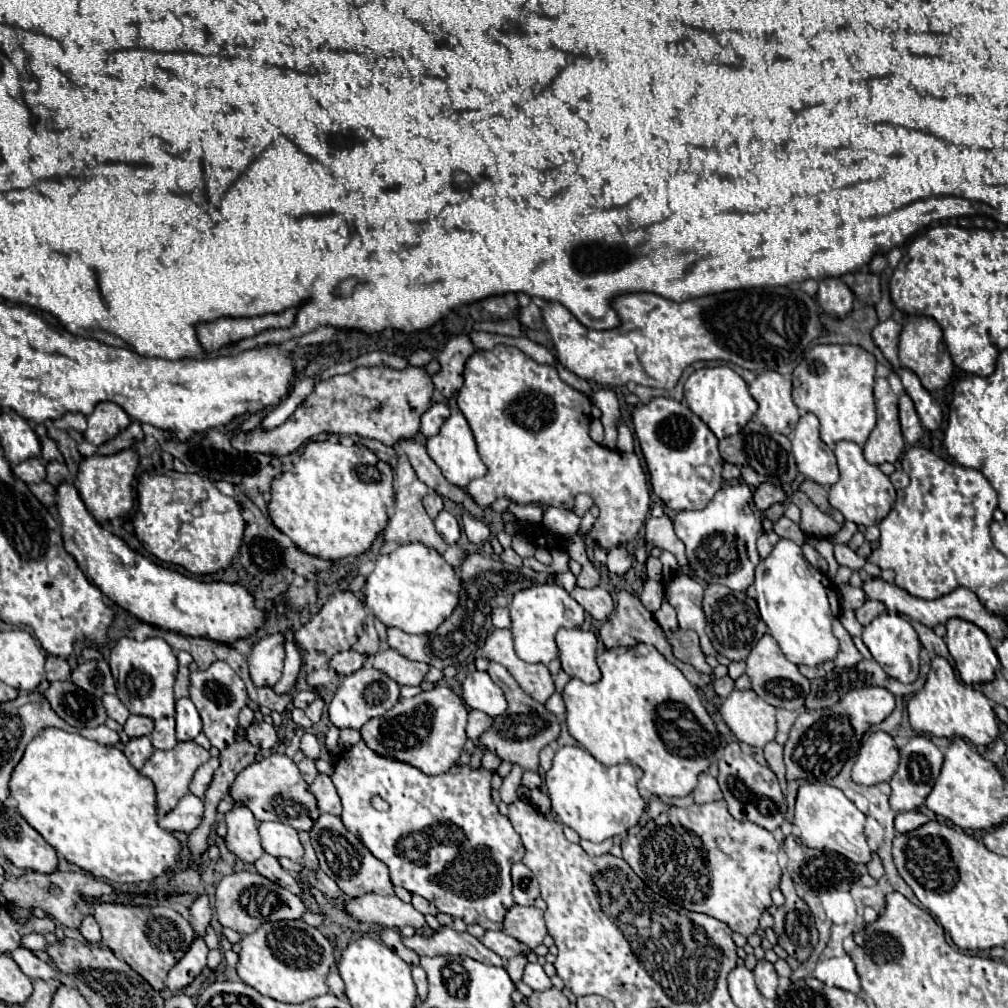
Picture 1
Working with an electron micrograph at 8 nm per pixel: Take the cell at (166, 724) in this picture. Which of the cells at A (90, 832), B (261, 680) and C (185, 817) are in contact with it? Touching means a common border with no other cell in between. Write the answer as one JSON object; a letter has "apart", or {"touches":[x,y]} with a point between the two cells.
{"A":"apart","B":"apart","C":"apart"}

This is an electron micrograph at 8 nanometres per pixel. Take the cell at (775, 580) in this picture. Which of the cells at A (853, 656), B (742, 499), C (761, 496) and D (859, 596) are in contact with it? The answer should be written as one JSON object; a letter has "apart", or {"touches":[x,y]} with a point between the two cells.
{"A":{"touches":[836,637]},"B":{"touches":[754,571]},"C":"apart","D":{"touches":[838,598]}}

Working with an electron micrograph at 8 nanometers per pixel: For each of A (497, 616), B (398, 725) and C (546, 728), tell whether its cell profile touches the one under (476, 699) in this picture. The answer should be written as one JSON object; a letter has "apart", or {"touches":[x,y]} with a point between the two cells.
{"A":"apart","B":{"touches":[463,702]},"C":{"touches":[502,691]}}

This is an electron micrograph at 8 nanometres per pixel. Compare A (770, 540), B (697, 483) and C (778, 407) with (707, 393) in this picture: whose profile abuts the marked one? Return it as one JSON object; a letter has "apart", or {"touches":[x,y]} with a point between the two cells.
{"A":"apart","B":{"touches":[701,420]},"C":{"touches":[754,399]}}

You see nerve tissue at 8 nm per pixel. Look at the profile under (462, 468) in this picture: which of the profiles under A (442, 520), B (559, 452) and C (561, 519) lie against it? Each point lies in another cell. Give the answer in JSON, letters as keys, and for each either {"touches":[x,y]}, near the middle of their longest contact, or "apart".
{"A":"apart","B":{"touches":[476,448]},"C":"apart"}

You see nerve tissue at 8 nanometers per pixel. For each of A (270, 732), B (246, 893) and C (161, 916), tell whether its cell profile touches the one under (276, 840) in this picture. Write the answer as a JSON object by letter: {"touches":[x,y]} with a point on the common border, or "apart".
{"A":"apart","B":"apart","C":"apart"}

